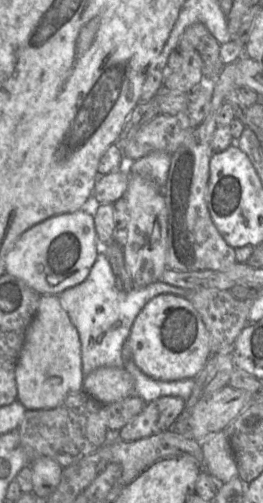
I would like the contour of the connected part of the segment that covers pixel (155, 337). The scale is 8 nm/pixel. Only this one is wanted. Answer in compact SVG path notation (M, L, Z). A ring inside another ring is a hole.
M163 293L152 298L136 316L128 337L133 362L149 377L161 381L195 378L210 358L209 334L200 314L184 296Z

